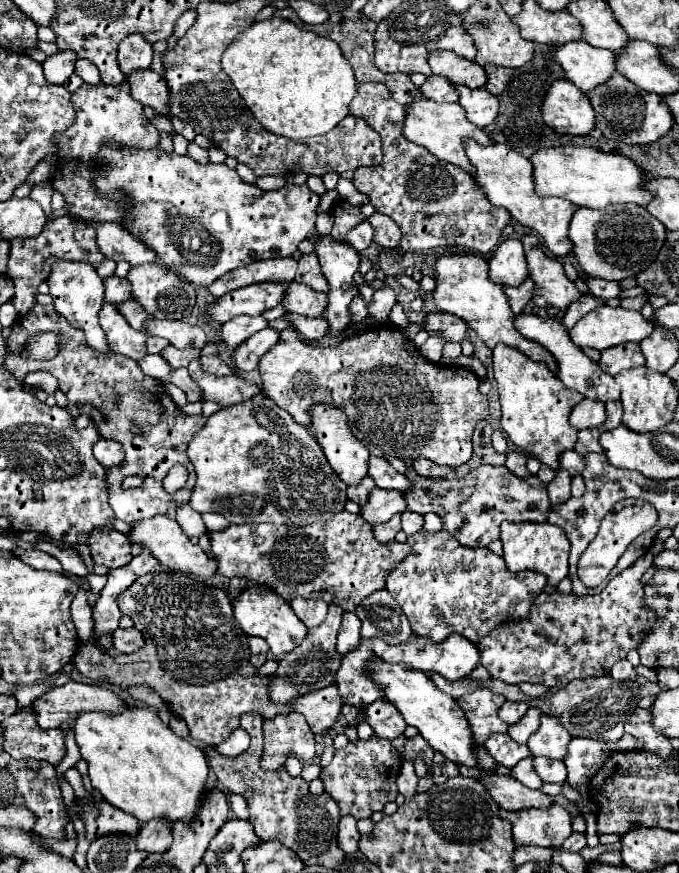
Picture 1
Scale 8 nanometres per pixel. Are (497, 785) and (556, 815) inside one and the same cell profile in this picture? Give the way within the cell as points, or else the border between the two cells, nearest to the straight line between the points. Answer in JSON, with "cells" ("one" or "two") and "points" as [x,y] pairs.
{"cells":"two","points":[[502,809],[508,811],[519,811],[526,810],[529,808],[541,809],[554,806],[556,803]]}

